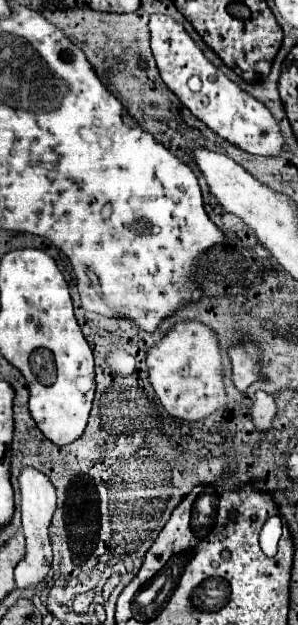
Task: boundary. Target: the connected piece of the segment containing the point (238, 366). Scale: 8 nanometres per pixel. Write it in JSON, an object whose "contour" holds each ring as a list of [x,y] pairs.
{"contour":[[[241,343],[239,347],[229,349],[233,363],[233,383],[239,391],[245,391],[257,379],[257,351],[251,343]]]}

